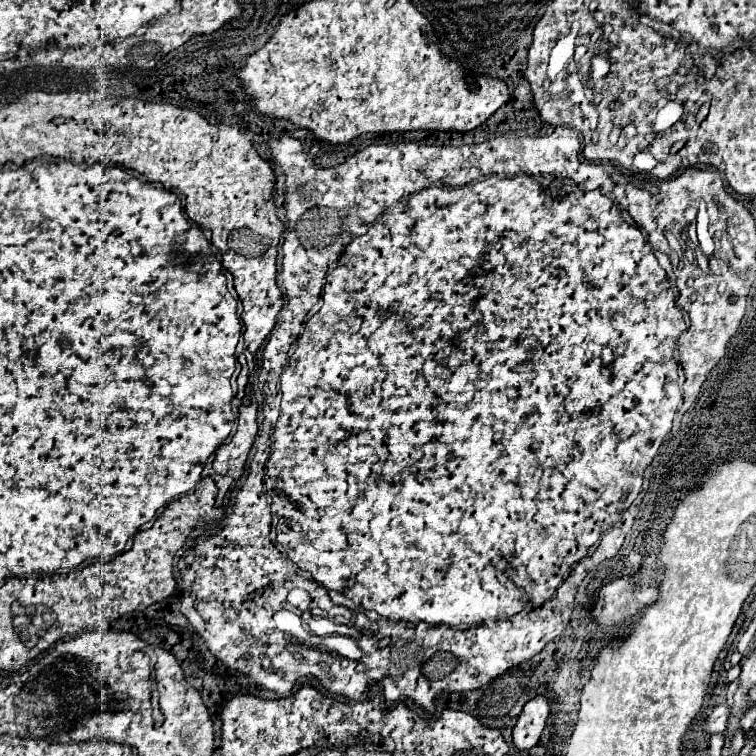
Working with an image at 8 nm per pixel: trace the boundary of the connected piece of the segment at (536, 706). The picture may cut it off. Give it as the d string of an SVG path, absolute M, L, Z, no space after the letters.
M545 697L531 699L513 727L513 743L517 749L531 749L537 745L539 735L549 717L549 701Z

